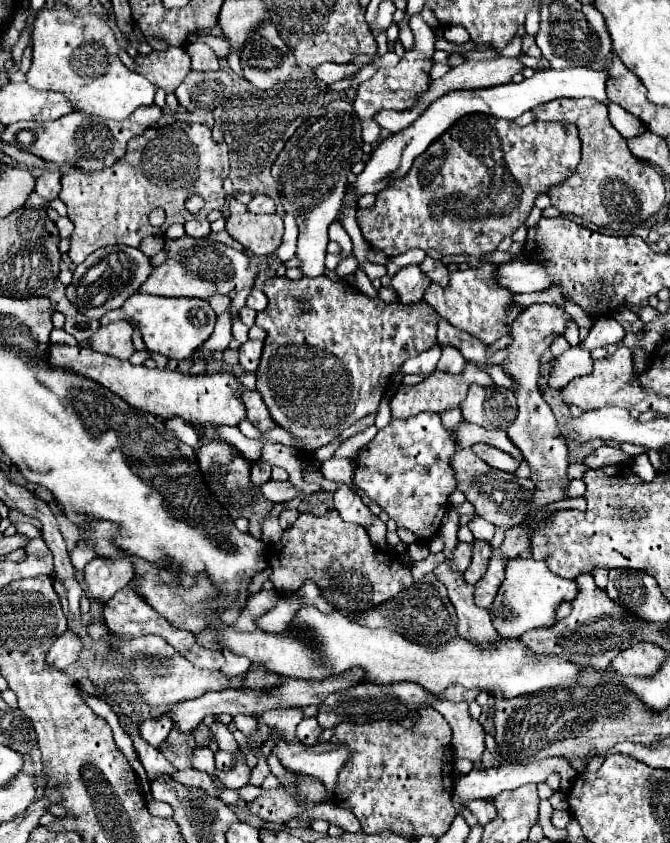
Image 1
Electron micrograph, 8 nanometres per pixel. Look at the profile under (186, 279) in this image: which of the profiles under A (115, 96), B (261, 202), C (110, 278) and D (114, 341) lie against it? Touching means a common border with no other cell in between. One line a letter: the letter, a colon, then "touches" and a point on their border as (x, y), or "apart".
A: apart
B: apart
C: touches (145, 280)
D: apart

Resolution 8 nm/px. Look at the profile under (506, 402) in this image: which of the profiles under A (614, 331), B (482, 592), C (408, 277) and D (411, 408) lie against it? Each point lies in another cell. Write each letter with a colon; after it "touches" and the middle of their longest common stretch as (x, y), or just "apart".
A: apart
B: apart
C: apart
D: touches (475, 384)

